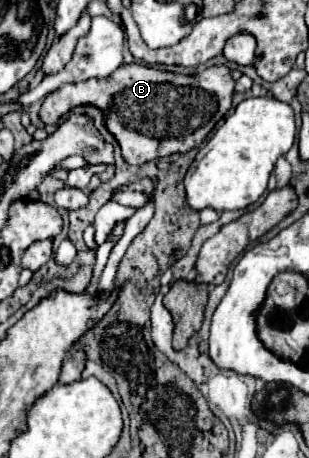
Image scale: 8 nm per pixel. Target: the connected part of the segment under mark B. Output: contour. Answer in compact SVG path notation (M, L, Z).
M132 63L118 67L110 77L104 79L62 85L42 103L40 119L46 125L52 125L72 107L96 105L106 115L104 123L118 139L122 157L130 165L142 165L172 153L186 153L200 145L232 107L232 93L234 79L226 65L212 65L196 75L176 75Z

